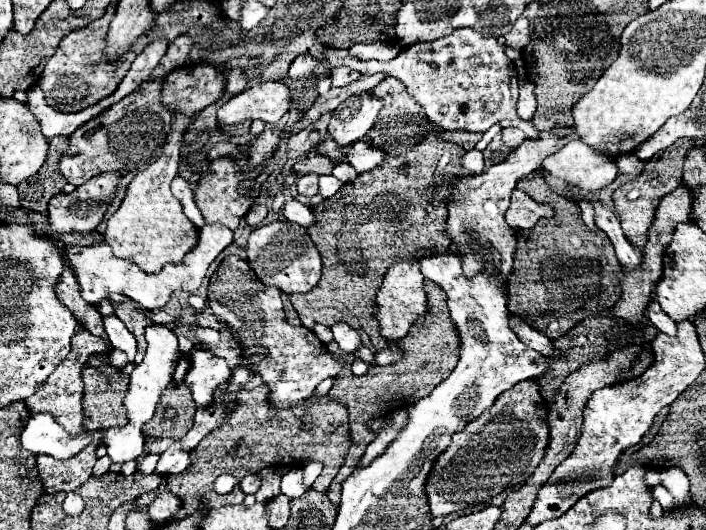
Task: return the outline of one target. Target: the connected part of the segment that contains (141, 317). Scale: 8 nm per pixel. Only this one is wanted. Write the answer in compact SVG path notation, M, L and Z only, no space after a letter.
M119 304L119 308L115 310L115 314L125 322L125 326L129 328L129 332L137 338L137 356L135 356L135 364L139 364L143 360L143 354L147 350L147 342L145 342L145 336L143 336L143 330L145 326L151 324L149 316L147 316L147 310L141 308L139 304Z

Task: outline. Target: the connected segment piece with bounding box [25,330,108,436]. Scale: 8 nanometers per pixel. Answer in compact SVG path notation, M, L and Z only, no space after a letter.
M87 330L77 332L71 340L71 351L67 358L53 370L53 374L47 378L45 384L41 384L41 390L35 390L33 396L29 396L27 408L29 410L39 410L39 412L49 412L55 416L55 420L69 432L69 434L83 434L87 432L83 428L83 410L81 410L81 398L83 398L83 380L81 380L81 368L87 362L87 350L90 353L105 352L108 350L107 343L99 337L94 336Z

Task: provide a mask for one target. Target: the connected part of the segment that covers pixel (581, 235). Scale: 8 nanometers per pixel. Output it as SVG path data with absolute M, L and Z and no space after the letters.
M543 176L535 178L523 178L517 182L517 188L529 194L535 202L547 202L555 208L555 218L547 220L541 218L531 230L517 230L517 248L513 254L513 274L509 276L509 310L513 314L521 314L533 322L533 328L549 336L551 340L561 338L565 332L569 332L581 318L601 314L611 310L619 296L621 296L621 264L615 258L613 244L609 242L607 234L601 230L589 230L585 222L581 220L581 208L577 202L567 200L559 194L555 194Z

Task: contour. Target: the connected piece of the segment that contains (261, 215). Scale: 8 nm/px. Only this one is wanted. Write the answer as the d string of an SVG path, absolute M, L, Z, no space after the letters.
M253 204L251 210L245 216L245 220L247 220L249 226L259 226L265 218L267 218L267 208L263 204Z

